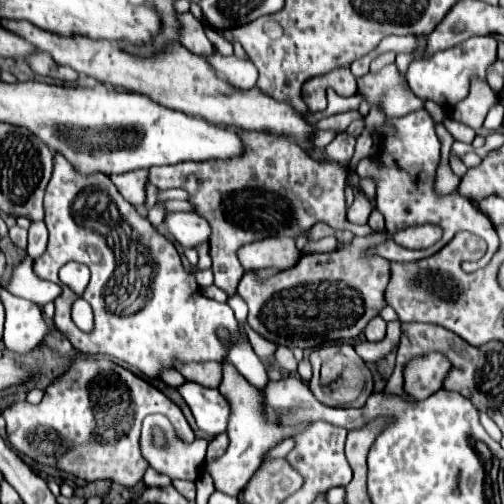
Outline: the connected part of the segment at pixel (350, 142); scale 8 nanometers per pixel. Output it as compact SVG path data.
M337 133L337 137L325 147L323 157L327 161L343 161L345 165L349 165L353 149L355 149L355 137L349 133Z

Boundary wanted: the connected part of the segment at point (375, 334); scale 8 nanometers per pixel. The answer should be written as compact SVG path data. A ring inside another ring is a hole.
M373 317L369 323L367 323L367 329L365 329L365 337L367 341L381 341L385 337L385 321L381 317Z

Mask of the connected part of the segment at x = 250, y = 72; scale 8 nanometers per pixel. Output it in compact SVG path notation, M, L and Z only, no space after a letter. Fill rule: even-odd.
M219 53L205 55L207 63L219 73L221 77L227 77L227 81L239 89L251 89L257 83L257 69L251 65L251 61L241 61L235 55L223 57Z

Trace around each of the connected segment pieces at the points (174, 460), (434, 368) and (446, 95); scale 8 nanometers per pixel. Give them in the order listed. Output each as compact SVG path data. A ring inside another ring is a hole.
M149 415L143 421L141 433L143 457L155 471L169 475L171 479L195 481L203 471L205 449L207 449L205 439L195 439L193 443L179 441L171 423L163 415ZM153 425L159 425L159 429L165 433L165 445L153 443Z
M425 353L413 357L403 367L403 391L413 399L425 399L443 387L449 369L451 363L443 353Z
M471 37L457 47L435 53L431 59L411 63L411 67L407 69L407 83L417 97L431 99L437 105L441 105L443 109L451 111L457 101L467 97L471 75L485 77L487 67L495 59L497 59L497 41L495 39L491 39L491 37Z

